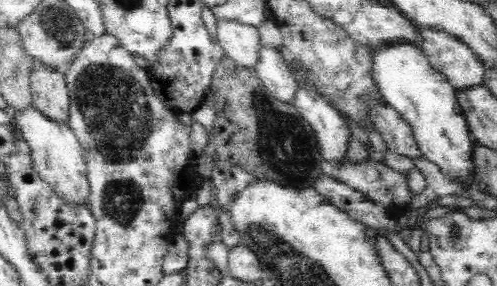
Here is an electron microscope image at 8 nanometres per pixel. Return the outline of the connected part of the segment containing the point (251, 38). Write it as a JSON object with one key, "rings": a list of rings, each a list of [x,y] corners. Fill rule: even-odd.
{"rings":[[[220,16],[215,18],[215,24],[215,39],[222,52],[233,62],[254,68],[255,52],[260,42],[257,28]]]}

